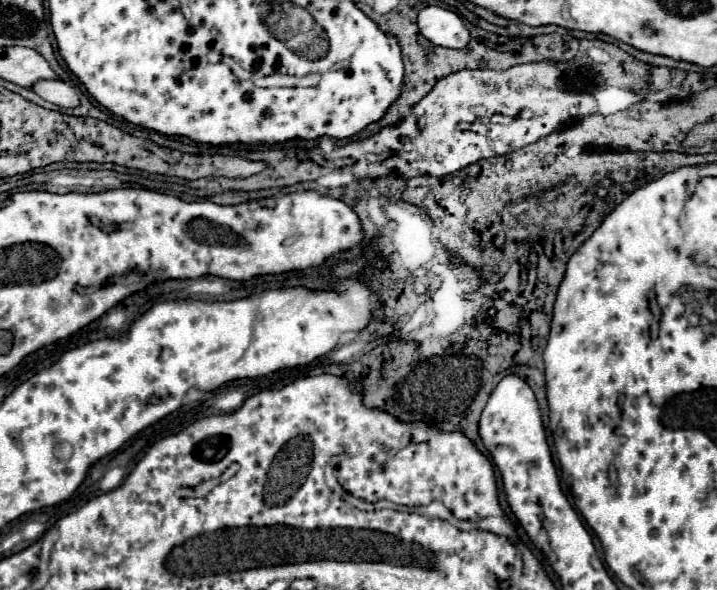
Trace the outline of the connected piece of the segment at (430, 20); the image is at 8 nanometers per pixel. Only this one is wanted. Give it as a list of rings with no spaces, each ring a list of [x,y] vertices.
[[[441,6],[423,8],[419,12],[417,24],[419,24],[419,30],[423,32],[423,36],[437,46],[465,48],[471,40],[471,34],[465,28],[463,20],[455,12],[445,10]]]

